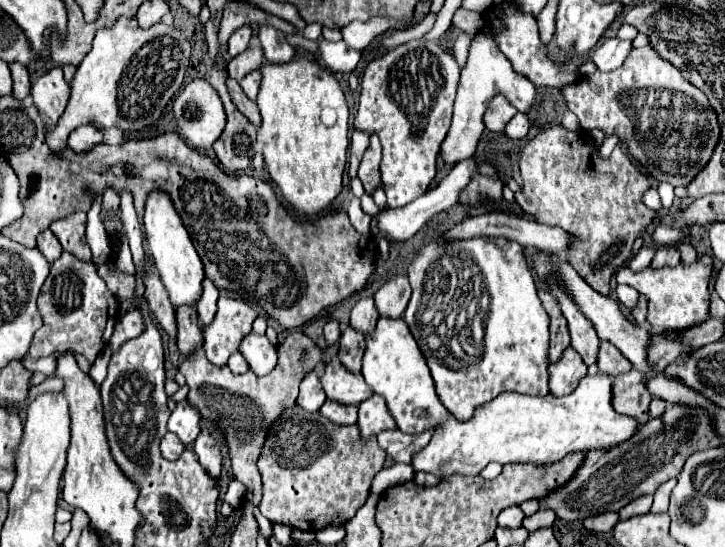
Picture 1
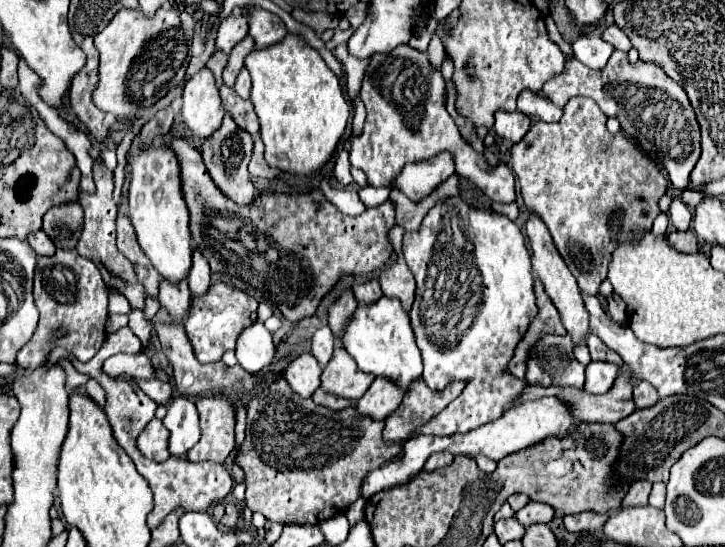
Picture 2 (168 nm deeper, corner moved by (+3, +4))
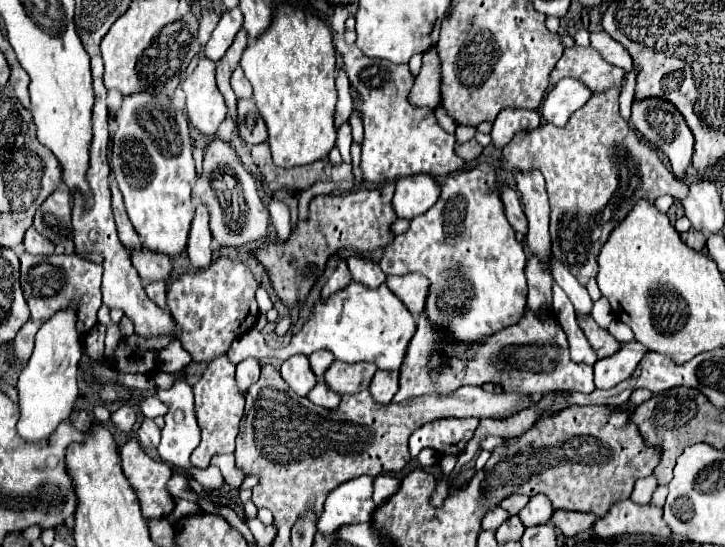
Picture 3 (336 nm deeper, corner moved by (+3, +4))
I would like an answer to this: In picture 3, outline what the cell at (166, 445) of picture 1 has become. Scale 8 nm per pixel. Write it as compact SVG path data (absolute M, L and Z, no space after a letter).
M143 419L143 423L139 425L139 431L137 431L137 437L145 449L155 449L155 445L159 443L159 437L161 437L161 429L155 425L153 419Z

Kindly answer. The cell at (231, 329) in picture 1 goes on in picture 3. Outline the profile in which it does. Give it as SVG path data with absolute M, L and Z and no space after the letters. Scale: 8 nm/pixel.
M217 259L209 267L189 271L175 279L167 289L167 305L177 323L177 339L191 353L193 361L213 361L225 355L231 343L247 333L259 317L255 291L259 283L243 261Z

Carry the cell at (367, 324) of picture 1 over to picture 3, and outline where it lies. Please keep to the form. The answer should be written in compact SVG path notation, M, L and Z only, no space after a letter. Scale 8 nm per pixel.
M349 257L347 265L349 265L349 271L351 271L353 279L367 285L367 287L371 287L371 289L379 287L385 281L385 273L373 261L367 261L363 257Z

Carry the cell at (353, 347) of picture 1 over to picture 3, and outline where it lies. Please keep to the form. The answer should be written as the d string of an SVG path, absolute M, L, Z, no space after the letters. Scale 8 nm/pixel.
M341 259L339 265L337 265L337 269L333 271L333 275L325 281L325 285L323 285L323 289L321 289L321 297L329 297L329 295L337 293L339 289L347 287L349 281L351 281L351 273L349 273L349 269L347 269L347 263Z

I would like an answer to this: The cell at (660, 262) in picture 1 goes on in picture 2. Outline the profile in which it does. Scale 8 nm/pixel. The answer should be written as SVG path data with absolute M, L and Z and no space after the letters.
M675 231L671 235L667 235L667 241L673 249L681 251L681 253L697 253L697 237L693 231Z

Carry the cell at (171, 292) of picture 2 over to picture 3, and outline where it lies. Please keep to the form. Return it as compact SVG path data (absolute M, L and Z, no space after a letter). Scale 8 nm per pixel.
M141 247L141 253L131 253L133 267L139 271L143 283L151 281L169 281L171 279L171 259L157 257L157 253L149 253L149 249Z

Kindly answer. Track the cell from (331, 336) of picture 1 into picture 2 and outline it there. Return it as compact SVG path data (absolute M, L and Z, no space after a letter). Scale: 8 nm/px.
M327 325L321 327L321 329L317 329L315 335L313 335L313 349L311 349L311 353L315 355L315 359L321 365L329 363L329 359L333 355L333 349L335 349L335 337L333 337L331 329Z

